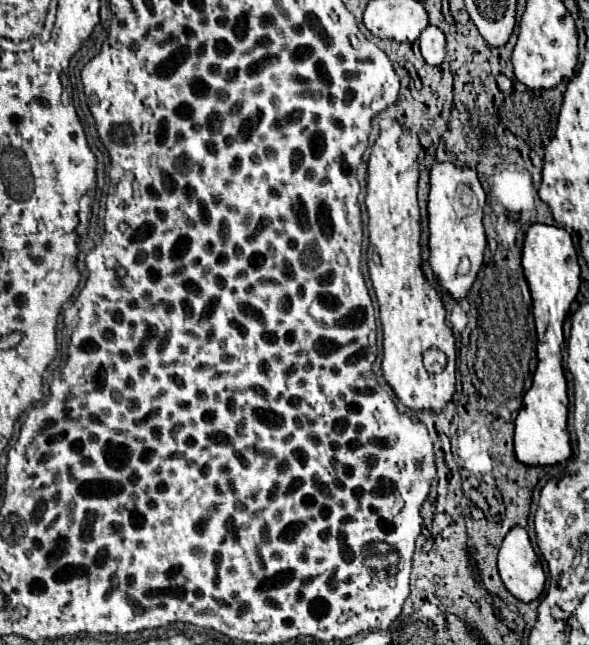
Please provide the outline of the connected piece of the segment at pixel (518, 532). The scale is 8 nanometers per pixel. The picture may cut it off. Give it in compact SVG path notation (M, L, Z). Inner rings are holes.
M515 526L507 532L499 548L497 566L501 580L517 600L531 602L543 592L545 572L525 528Z

